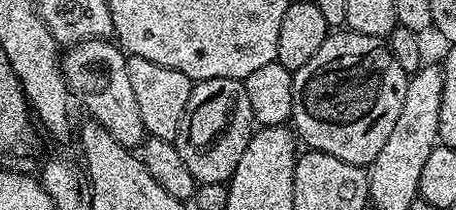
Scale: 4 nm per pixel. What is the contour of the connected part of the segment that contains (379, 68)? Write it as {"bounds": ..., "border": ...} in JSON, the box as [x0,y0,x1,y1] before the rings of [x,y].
{"bounds":[292,30,408,166],"border":[[[338,30],[293,72],[292,128],[307,149],[369,166],[400,118],[408,74],[379,37]]]}

